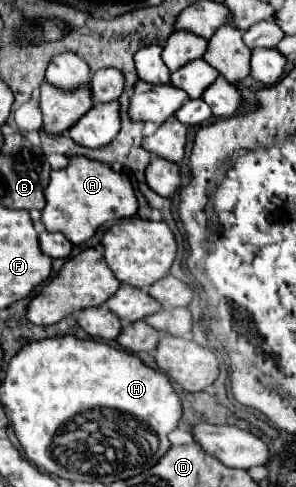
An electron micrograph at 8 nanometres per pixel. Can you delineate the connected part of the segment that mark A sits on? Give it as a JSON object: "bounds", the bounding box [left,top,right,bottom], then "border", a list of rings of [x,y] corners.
{"bounds":[41,156,139,244],"border":[[[85,156],[71,158],[67,168],[51,174],[45,198],[47,206],[41,216],[45,228],[49,232],[63,232],[73,244],[87,242],[105,222],[133,218],[139,208],[133,184],[125,172],[115,172],[109,164],[95,162]]]}

